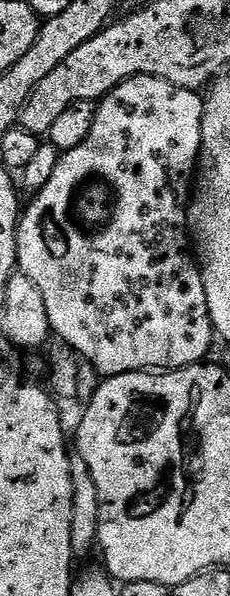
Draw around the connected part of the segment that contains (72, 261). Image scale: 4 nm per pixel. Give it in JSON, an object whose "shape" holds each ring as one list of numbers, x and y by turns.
{"shape":[[134,76,121,82,98,101,89,138,81,142,81,146,60,155,57,170,53,170,53,178,45,182,43,189,32,199,35,201,28,208,26,205,22,209,17,234,18,271,31,279,34,288,41,290,52,333,73,346,73,350,80,352,94,366,100,377,187,368,208,359,207,351,211,348,211,336,213,337,209,302,205,298,203,270,199,267,193,251,193,241,187,231,187,206,193,191,193,177,197,172,199,153,203,147,204,103,204,97,196,89,173,86,173,82,165,82,165,78]]}

